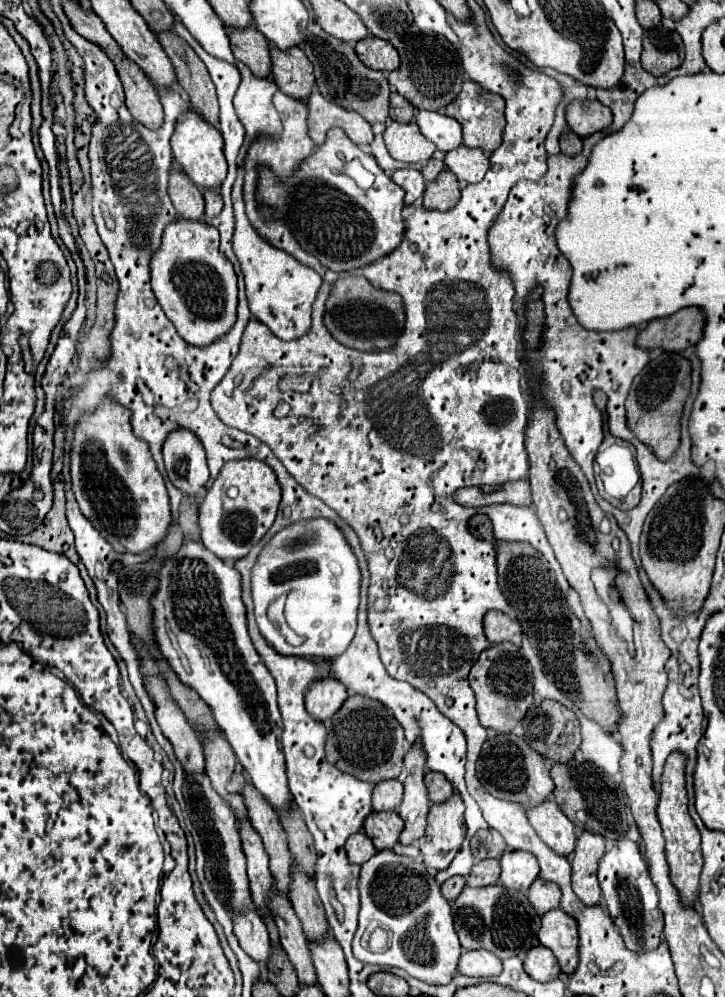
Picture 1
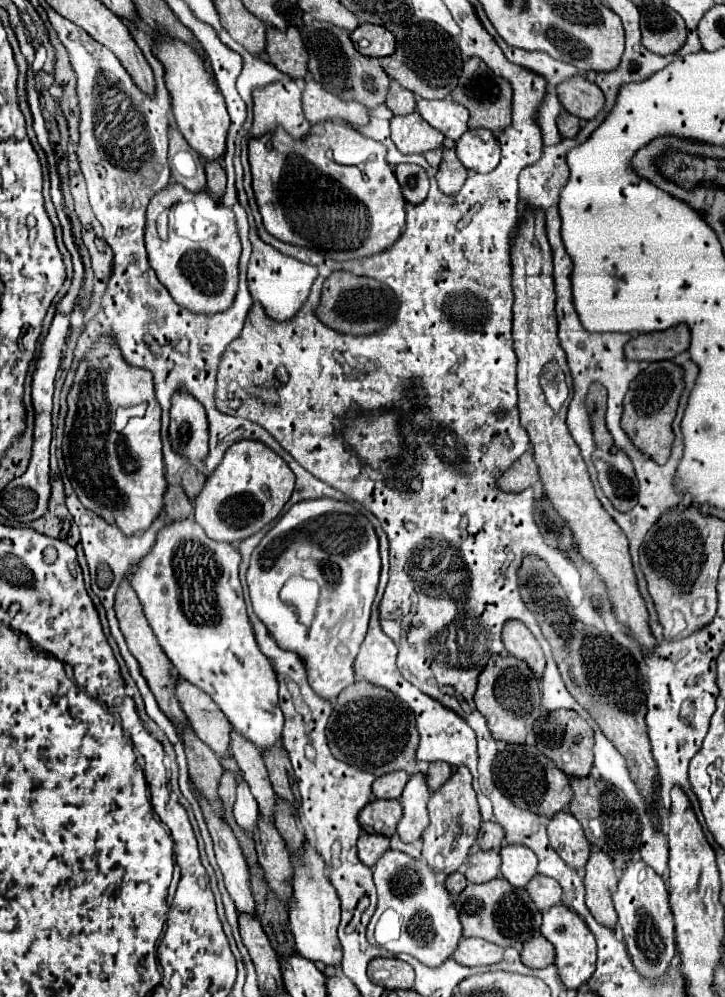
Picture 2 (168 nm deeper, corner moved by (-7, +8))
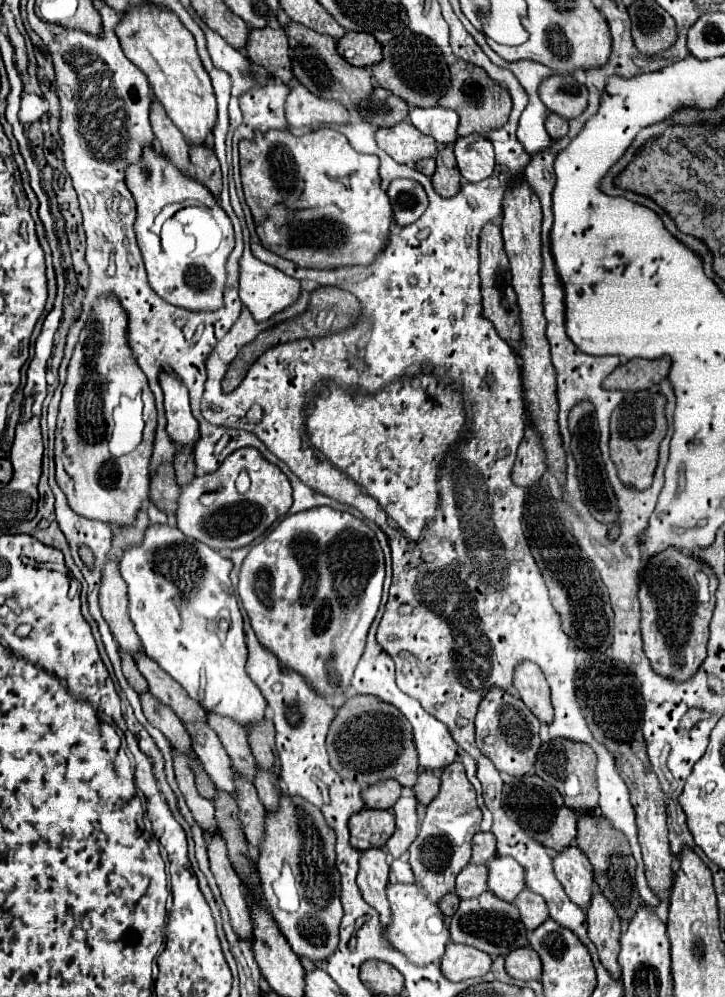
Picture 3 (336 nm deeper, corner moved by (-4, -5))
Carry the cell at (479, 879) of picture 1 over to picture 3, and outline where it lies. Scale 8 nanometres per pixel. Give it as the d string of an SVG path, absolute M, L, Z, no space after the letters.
M467 864L455 884L455 892L459 898L475 898L487 890L487 866Z

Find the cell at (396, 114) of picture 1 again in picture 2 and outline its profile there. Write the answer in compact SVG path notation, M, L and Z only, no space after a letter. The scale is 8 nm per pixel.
M392 81L390 93L386 97L386 107L392 109L394 115L408 115L408 113L416 111L416 97L412 91L408 91L402 85L398 85L396 81Z

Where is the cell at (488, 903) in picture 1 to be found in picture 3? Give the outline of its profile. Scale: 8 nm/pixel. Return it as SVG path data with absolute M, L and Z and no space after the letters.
M489 890L477 898L461 900L459 910L451 918L449 932L451 932L453 942L469 944L487 954L497 954L497 956L505 956L515 948L529 946L527 930L525 930L523 922L519 922L519 910L515 910L513 904L503 902L501 898L495 898L495 894L491 894Z

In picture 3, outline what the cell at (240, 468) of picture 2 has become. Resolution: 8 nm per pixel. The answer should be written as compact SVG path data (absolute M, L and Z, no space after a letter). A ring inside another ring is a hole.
M239 448L233 454L229 454L215 472L195 476L193 482L181 488L175 516L177 516L177 528L183 534L215 550L223 550L223 548L233 550L233 548L243 548L261 534L265 534L275 520L279 520L289 512L291 504L293 504L291 484L287 476L275 464L267 462L259 454L259 450ZM241 470L247 470L251 476L251 488L245 494L237 494L235 488L235 480ZM203 494L217 494L217 498L213 504L205 506L201 502Z

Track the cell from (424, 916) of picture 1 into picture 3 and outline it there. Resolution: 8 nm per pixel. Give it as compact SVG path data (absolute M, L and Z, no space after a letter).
M389 884L387 898L393 910L393 924L387 930L387 938L393 946L419 966L425 966L427 962L437 964L449 942L449 928L445 926L445 916L437 910L437 904L433 904L417 884Z

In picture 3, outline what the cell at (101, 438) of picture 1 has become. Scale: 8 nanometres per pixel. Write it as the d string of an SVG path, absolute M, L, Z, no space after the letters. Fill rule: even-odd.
M99 296L93 304L69 362L55 430L57 484L67 494L69 506L85 518L115 526L133 524L141 502L149 496L149 460L157 426L155 398L131 354L127 320L127 312L113 296ZM121 394L141 394L145 402L145 428L143 440L133 452L113 456L107 446L111 438L111 410L119 404Z

